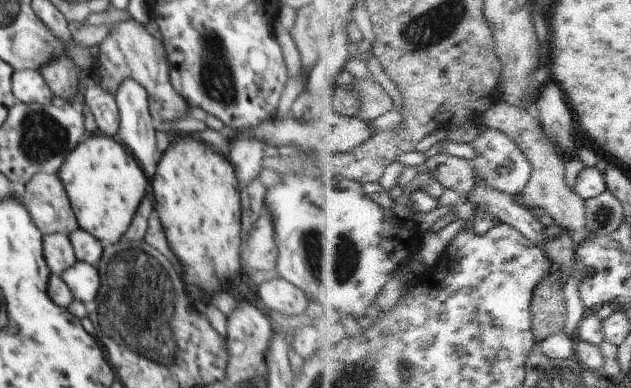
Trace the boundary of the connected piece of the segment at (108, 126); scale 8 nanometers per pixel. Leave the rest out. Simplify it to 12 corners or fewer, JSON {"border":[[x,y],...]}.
{"border":[[94,82],[83,90],[98,132],[116,136],[120,119],[115,95]]}

